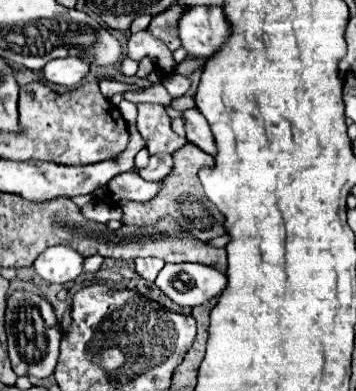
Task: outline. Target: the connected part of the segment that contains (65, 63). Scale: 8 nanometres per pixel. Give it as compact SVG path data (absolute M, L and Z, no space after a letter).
M64 57L64 59L52 59L48 61L40 73L44 75L44 81L50 85L62 85L62 87L70 87L80 83L86 73L88 73L88 65L82 59L72 59L72 57Z

